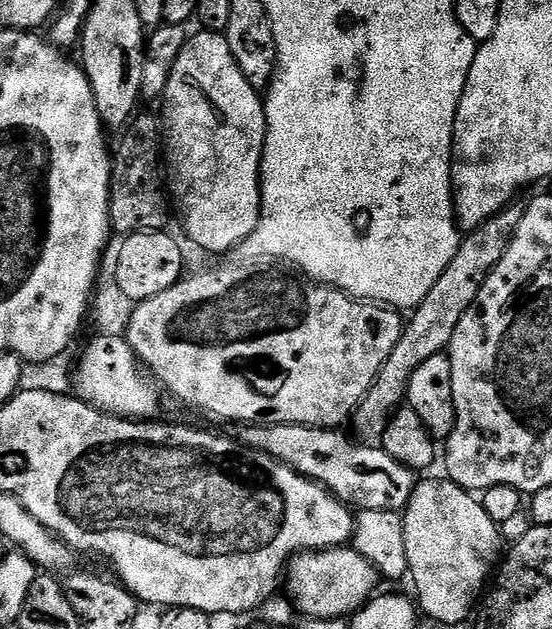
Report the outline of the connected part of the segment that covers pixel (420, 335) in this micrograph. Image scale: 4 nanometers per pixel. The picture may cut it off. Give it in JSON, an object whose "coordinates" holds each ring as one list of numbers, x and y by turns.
{"coordinates":[[515,201,459,242,456,257,452,257,452,265,448,265,448,269,440,273,440,281,432,285,428,297,424,297,424,301,413,308,411,315,414,316,405,324,400,341,396,341,396,349,392,349,392,354,388,356,388,361,384,361,372,389,368,389,368,393,354,410,352,424,358,430,359,440,381,440,391,415,406,403,408,381,412,381,412,373,416,373,416,369,420,369,420,365,424,365,428,357,441,355,449,348,452,333,456,333,456,325,460,325,460,317,468,313,491,269,500,261,500,257,504,257,516,233,516,225,520,225,523,210,523,204]]}

